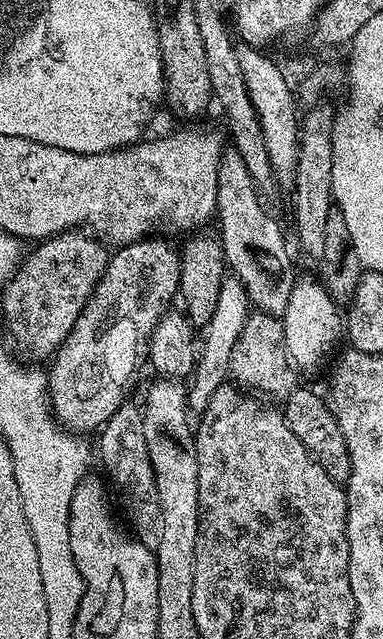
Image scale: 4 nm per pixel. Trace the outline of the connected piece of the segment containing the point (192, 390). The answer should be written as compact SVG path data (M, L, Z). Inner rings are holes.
M234 276L224 277L221 284L221 296L217 296L217 309L214 310L211 321L207 323L203 333L203 346L201 342L201 353L198 355L199 363L195 366L195 375L192 376L191 382L187 386L187 408L192 415L198 416L205 412L209 400L213 400L213 392L221 388L228 381L231 373L231 357L233 356L233 344L241 336L241 328L245 328L249 317L249 311L252 309L251 301L247 298L245 288L240 284L239 279Z

